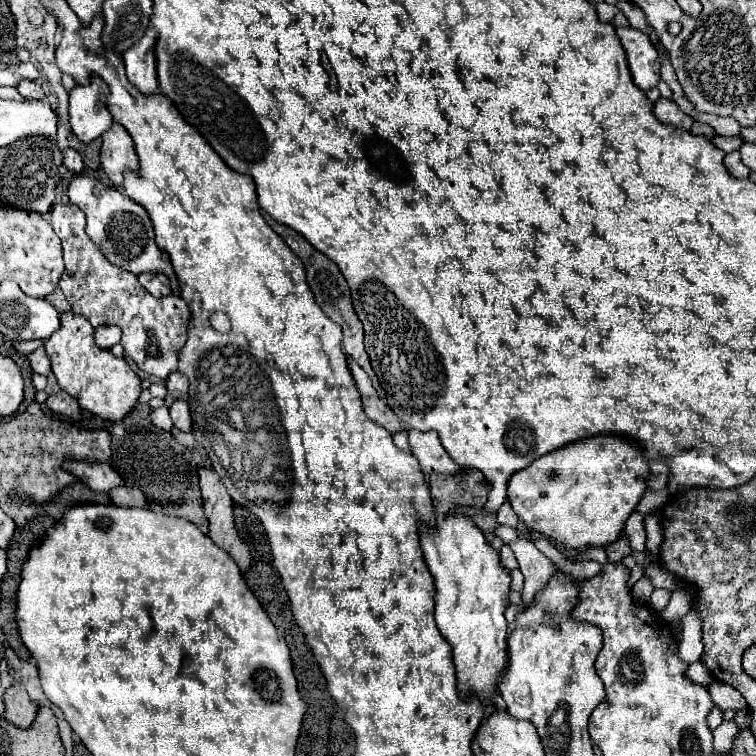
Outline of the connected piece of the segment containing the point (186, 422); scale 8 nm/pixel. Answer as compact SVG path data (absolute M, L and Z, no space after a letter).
M176 400L172 406L170 406L170 416L174 420L174 426L182 432L192 432L192 420L190 420L190 410L188 410L188 404L186 402L180 402Z

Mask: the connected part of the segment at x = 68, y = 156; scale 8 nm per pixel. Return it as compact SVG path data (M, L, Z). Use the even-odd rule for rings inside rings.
M70 148L64 150L64 166L66 166L70 172L74 172L74 174L80 174L82 168L84 168L80 154L78 154L76 150L70 150Z

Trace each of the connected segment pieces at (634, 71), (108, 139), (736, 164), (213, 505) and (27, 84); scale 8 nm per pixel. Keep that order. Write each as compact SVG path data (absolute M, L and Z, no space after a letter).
M632 26L616 28L616 36L626 52L628 70L632 74L634 84L642 90L654 88L660 80L660 62L658 52L648 40L648 36Z
M112 122L112 126L102 134L102 168L106 176L114 182L114 188L122 190L122 172L124 168L136 170L138 158L134 152L134 144L126 128L118 122Z
M736 150L724 156L724 166L726 166L728 172L730 172L732 176L736 176L736 178L748 178L748 174L750 174L750 170L742 164L740 154L738 154Z
M200 470L200 490L204 498L204 512L210 520L208 536L234 558L242 572L246 572L252 564L252 556L234 528L232 498L228 490L214 470Z
M20 80L18 82L18 92L22 94L22 96L26 96L26 98L36 98L36 100L42 100L44 98L44 90L42 90L42 86L38 84L38 82L34 82L34 80Z

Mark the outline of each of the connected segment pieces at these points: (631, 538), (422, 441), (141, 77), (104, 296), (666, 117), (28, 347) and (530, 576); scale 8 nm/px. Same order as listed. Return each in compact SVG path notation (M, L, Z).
M634 512L628 522L626 522L626 528L624 528L624 536L628 538L628 544L632 550L636 552L644 552L646 550L646 532L644 532L644 514L640 512Z
M410 430L408 438L410 438L412 454L422 466L424 480L428 488L430 488L429 474L432 474L432 472L438 472L438 474L464 472L462 466L458 466L454 460L450 460L450 456L444 450L444 446L440 444L436 432L412 432Z
M148 28L144 36L124 52L128 80L144 94L154 94L158 90L156 56L154 56L154 46L158 40L156 34L158 32L154 28Z
M58 202L50 214L50 222L56 236L62 240L64 272L60 276L60 288L72 312L84 316L94 328L100 324L120 326L124 354L146 374L166 380L178 370L178 350L186 344L190 322L188 304L180 296L154 298L142 288L134 274L110 264L86 234L86 216L76 204Z
M660 98L654 104L654 114L656 114L656 118L660 118L660 122L674 124L674 126L684 128L684 130L690 130L692 124L694 124L694 118L692 116L684 114L672 100L666 100L666 98Z
M32 340L32 342L16 342L16 344L14 344L16 352L18 352L18 354L22 354L22 356L26 356L26 354L30 354L30 352L34 352L36 348L42 348L42 346L44 346L44 340Z
M519 537L515 541L509 543L511 550L514 550L514 556L518 560L518 568L526 578L524 590L522 590L522 598L524 598L524 606L532 602L534 594L548 584L548 580L554 574L554 564L532 544L523 537Z

